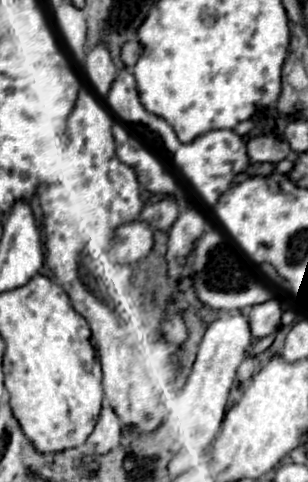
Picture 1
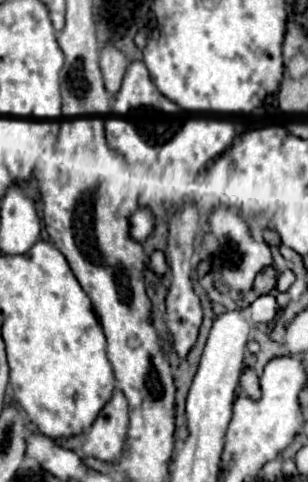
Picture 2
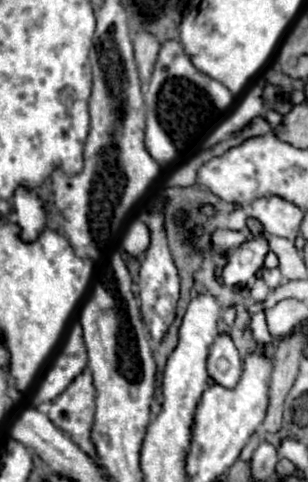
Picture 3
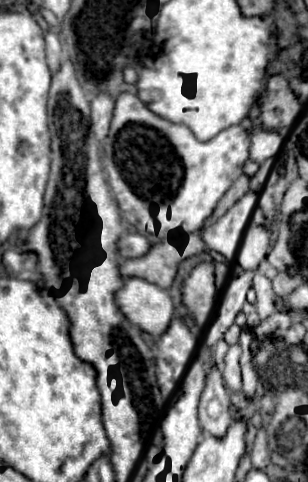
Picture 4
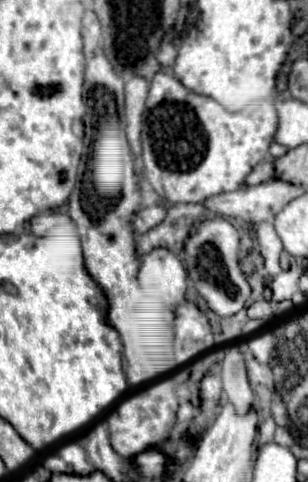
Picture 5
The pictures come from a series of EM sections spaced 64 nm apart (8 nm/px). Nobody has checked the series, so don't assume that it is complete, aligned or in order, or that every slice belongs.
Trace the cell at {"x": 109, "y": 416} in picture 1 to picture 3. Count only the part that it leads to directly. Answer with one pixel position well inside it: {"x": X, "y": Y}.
{"x": 71, "y": 412}

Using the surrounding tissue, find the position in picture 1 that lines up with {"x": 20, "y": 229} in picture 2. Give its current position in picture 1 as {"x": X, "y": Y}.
{"x": 20, "y": 261}

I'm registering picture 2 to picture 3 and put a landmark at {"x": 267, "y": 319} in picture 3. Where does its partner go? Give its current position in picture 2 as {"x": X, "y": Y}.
{"x": 290, "y": 337}

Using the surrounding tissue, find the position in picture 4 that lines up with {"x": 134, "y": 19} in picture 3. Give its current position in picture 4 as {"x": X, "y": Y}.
{"x": 87, "y": 70}

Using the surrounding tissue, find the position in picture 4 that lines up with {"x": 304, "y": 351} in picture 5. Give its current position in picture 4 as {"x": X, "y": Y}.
{"x": 274, "y": 381}

